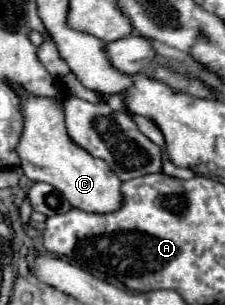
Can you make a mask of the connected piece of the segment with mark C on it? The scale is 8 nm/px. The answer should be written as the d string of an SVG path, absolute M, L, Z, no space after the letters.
M24 91L18 93L22 97L24 113L24 133L18 145L24 175L32 181L42 181L56 187L72 207L86 213L112 213L122 207L122 181L118 179L118 175L114 175L106 161L92 157L88 151L82 151L82 147L70 141L64 127L62 103L46 97L30 97Z

